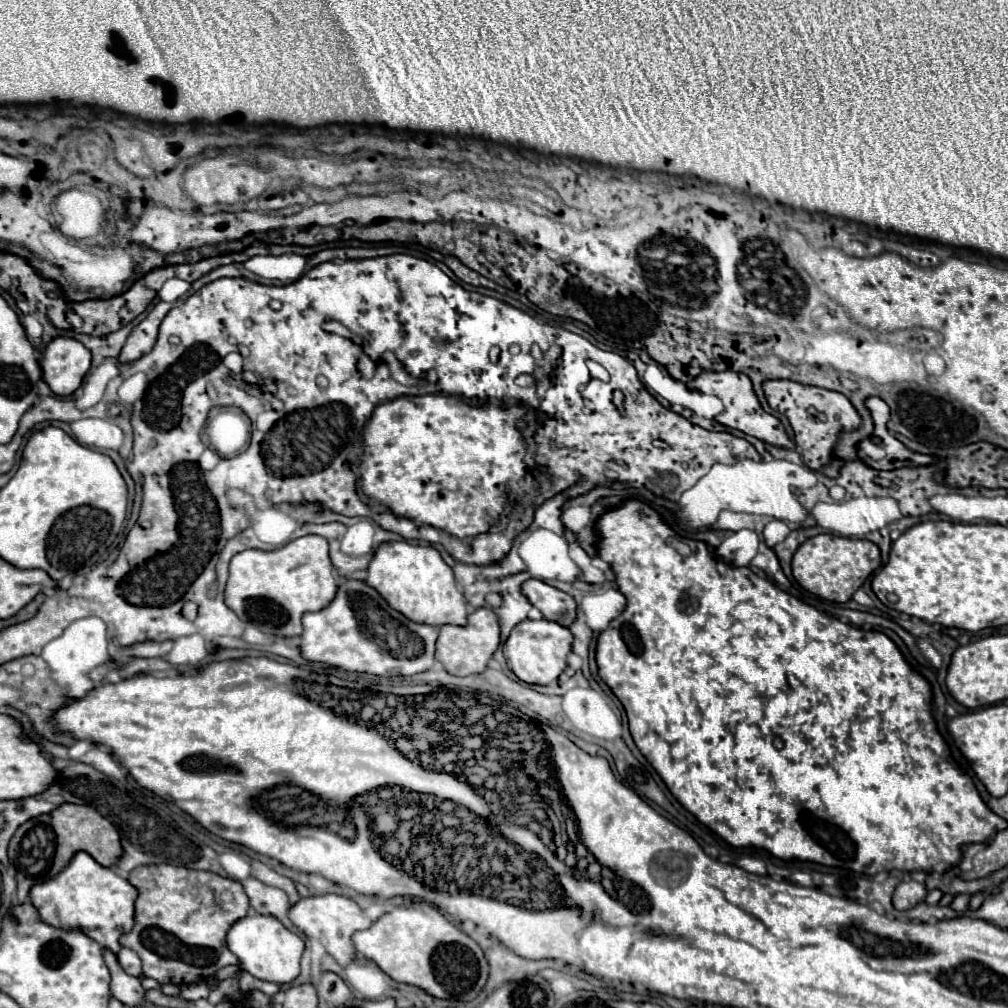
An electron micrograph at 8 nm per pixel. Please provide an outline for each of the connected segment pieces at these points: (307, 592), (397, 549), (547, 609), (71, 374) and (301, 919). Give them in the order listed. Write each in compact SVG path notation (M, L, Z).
M305 535L273 551L245 549L243 553L237 553L229 563L225 605L233 609L241 621L265 633L287 637L301 635L303 613L327 607L335 593L337 577L329 559L327 539Z
M407 541L381 543L367 567L367 583L399 613L415 623L427 625L465 625L467 601L455 583L451 567L441 559L435 547L411 545Z
M527 579L525 583L521 583L521 593L533 607L537 607L543 613L545 619L565 627L569 627L575 621L577 603L571 595L563 593L561 589L539 579Z
M55 337L45 347L43 377L51 391L59 397L71 395L91 367L87 347L71 337Z
M327 893L327 895L311 895L311 897L301 897L291 909L289 909L289 919L297 929L301 929L307 937L317 939L327 953L331 953L341 965L347 965L355 957L355 947L351 943L351 935L357 929L367 929L371 925L371 919L367 919L361 913L361 907L351 901L349 897Z

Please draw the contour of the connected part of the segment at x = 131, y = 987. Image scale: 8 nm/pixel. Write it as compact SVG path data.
M103 947L103 959L111 971L111 995L119 999L123 1005L141 1005L145 989L141 987L139 977L131 977L123 971L123 967L117 961L117 955L111 953L107 947Z

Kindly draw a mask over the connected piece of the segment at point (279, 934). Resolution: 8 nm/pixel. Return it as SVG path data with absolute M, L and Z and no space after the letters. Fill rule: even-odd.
M245 915L227 931L227 947L239 959L239 967L257 979L271 983L289 983L299 975L299 959L303 955L303 939L291 933L281 921L271 915Z

